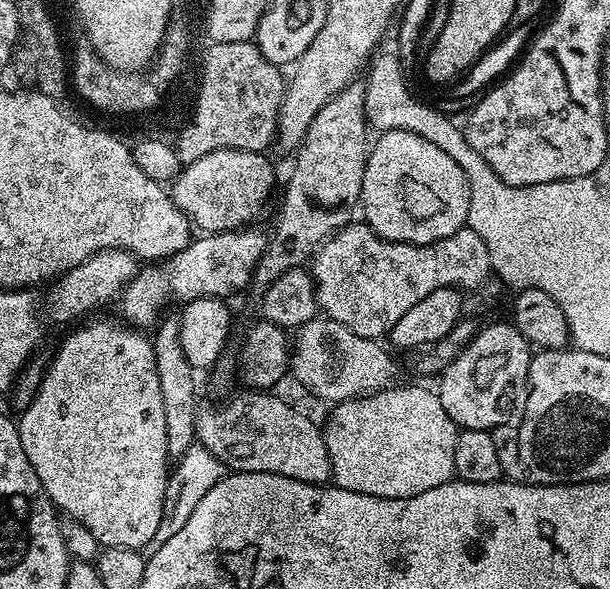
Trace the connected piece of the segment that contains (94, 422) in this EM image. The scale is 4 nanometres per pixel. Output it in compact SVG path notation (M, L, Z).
M86 320L78 324L74 333L69 333L61 341L53 362L41 374L41 385L31 399L31 403L19 417L17 430L23 443L23 451L27 451L27 459L31 459L31 467L35 467L35 475L39 475L39 483L54 506L66 518L73 518L87 527L101 547L109 549L144 550L151 535L159 528L159 519L163 519L163 499L165 488L171 480L171 458L167 451L167 419L163 415L163 391L159 387L159 371L155 367L155 351L152 340L144 332L125 323L113 321Z

